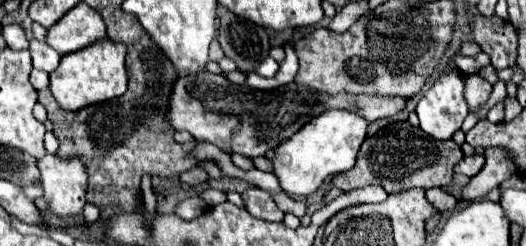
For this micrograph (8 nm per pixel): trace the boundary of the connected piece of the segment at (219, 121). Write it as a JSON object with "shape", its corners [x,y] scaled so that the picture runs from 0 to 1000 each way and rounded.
{"shape":[[[382,289],[382,305],[340,313],[325,386],[321,500],[337,533],[359,533],[375,573],[397,573],[424,614],[458,622],[473,646],[504,630],[534,573],[565,541],[587,484],[610,467],[622,443],[660,443],[709,500],[755,467],[774,435],[778,402],[724,394],[724,386],[625,386],[580,346],[549,337],[519,370],[481,370],[466,346],[443,346],[424,305]]]}

